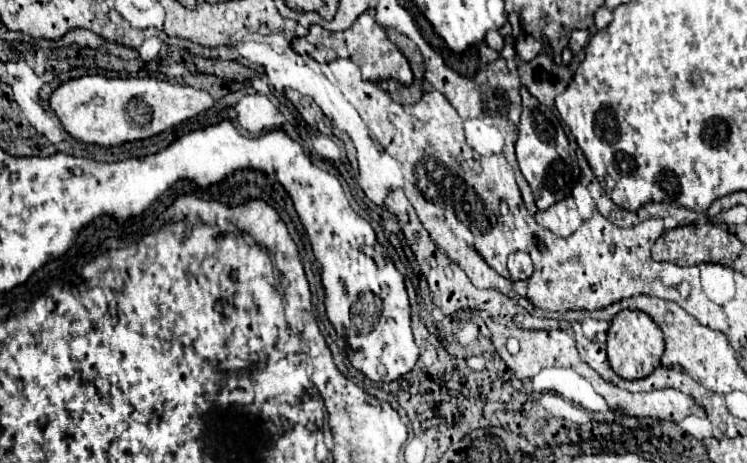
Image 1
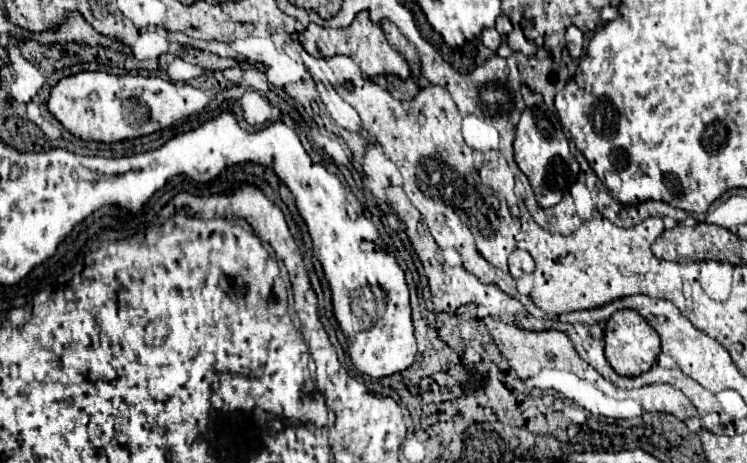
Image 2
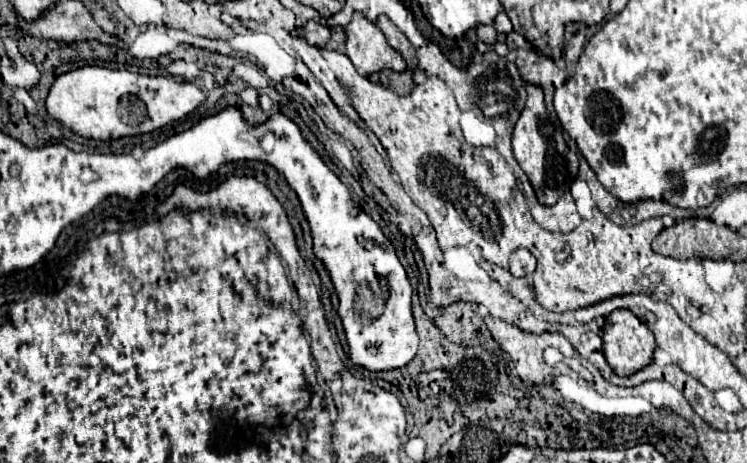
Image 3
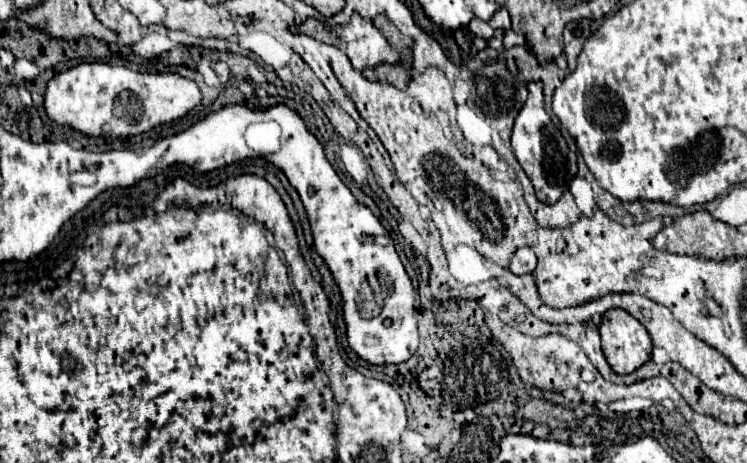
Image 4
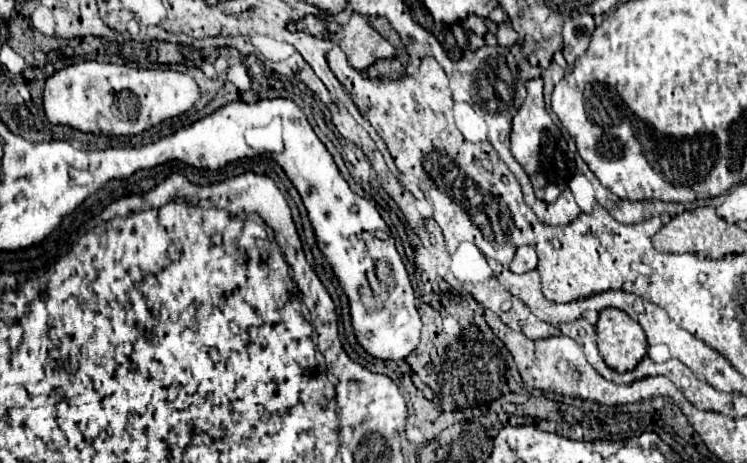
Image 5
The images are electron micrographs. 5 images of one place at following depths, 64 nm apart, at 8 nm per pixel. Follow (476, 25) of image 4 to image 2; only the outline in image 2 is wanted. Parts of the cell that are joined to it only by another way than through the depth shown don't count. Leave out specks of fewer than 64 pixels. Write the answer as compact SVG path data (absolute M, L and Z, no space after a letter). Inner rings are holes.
M486 28L484 32L482 32L482 36L480 36L480 40L482 40L482 44L486 46L486 48L490 48L490 50L498 50L498 46L500 46L500 34L496 32L496 28Z

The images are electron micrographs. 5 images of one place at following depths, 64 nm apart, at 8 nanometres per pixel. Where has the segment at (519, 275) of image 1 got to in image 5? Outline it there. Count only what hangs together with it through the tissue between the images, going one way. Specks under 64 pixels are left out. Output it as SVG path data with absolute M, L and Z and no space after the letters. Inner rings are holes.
M520 246L514 254L514 260L510 264L510 270L514 274L524 274L536 268L536 250L532 246Z

